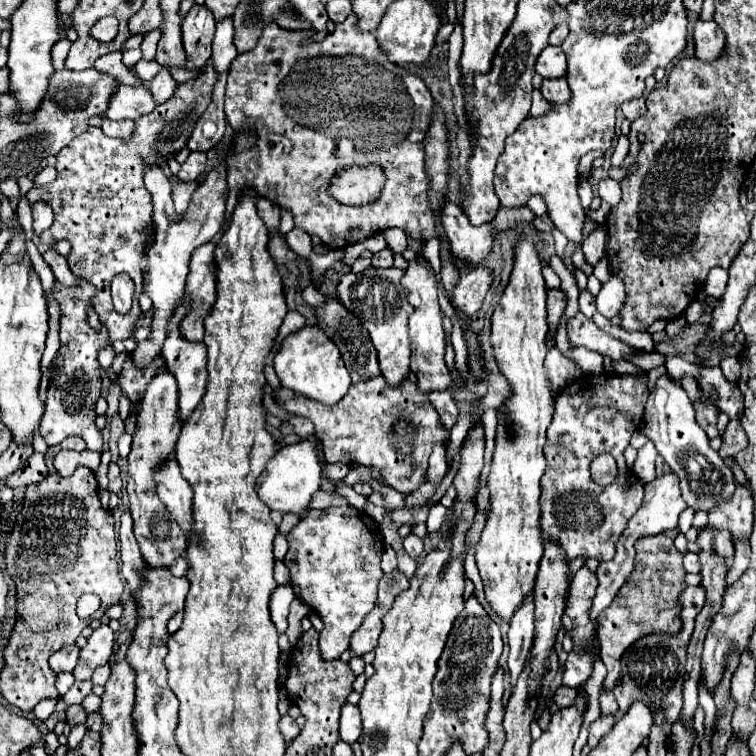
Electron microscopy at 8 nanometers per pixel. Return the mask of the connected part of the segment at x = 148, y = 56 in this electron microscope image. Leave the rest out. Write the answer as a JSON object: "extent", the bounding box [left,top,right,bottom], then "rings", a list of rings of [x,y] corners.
{"extent":[141,26,163,60],"rings":[[[157,26],[157,28],[153,28],[149,34],[145,34],[145,38],[143,38],[143,44],[141,44],[143,60],[153,60],[153,58],[155,58],[155,46],[157,46],[157,42],[159,42],[161,34],[163,34],[161,26]]]}

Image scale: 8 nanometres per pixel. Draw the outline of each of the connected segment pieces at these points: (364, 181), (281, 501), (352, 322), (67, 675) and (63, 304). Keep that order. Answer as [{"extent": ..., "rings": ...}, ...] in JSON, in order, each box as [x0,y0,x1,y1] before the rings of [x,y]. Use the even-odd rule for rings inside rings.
[{"extent":[331,166,385,204],"rings":[[[351,166],[341,170],[331,184],[331,194],[341,204],[367,204],[379,196],[385,176],[379,166]]]},{"extent":[255,440,321,516],"rings":[[[303,440],[299,444],[287,444],[275,454],[275,458],[257,478],[255,490],[261,502],[265,502],[271,510],[279,514],[303,516],[309,510],[313,494],[319,490],[319,482],[321,482],[321,466],[319,466],[317,454],[313,446],[307,440]]]},{"extent":[315,298,379,384],"rings":[[[327,298],[327,304],[323,308],[317,308],[315,316],[317,316],[317,324],[333,338],[333,342],[339,344],[339,350],[343,354],[343,362],[345,362],[345,366],[349,370],[349,376],[351,376],[353,384],[363,380],[363,378],[371,378],[371,376],[379,374],[377,352],[375,352],[375,348],[371,344],[371,338],[369,338],[367,330],[359,324],[359,320],[347,308],[343,308],[335,298]]]},{"extent":[55,672,75,696],"rings":[[[61,672],[61,674],[57,674],[55,686],[57,686],[57,690],[59,690],[59,696],[63,696],[63,694],[73,686],[73,682],[75,682],[75,678],[73,678],[71,672]]]},{"extent":[41,278,111,452],"rings":[[[77,278],[77,286],[65,286],[61,282],[55,280],[55,286],[53,286],[53,298],[55,302],[59,304],[59,336],[63,338],[63,334],[69,338],[65,342],[61,342],[59,346],[59,352],[57,352],[57,370],[53,370],[53,386],[47,388],[47,400],[45,400],[45,414],[41,418],[41,436],[45,438],[45,442],[49,446],[57,446],[63,442],[65,436],[69,434],[77,434],[81,436],[85,442],[87,442],[87,448],[89,450],[95,450],[95,452],[103,452],[103,434],[101,430],[97,428],[95,424],[95,406],[93,406],[93,400],[97,402],[99,396],[101,396],[101,386],[103,386],[103,380],[101,380],[101,370],[99,370],[99,352],[103,348],[109,348],[111,342],[109,342],[109,334],[105,334],[105,326],[99,326],[99,328],[93,328],[87,320],[87,310],[93,308],[93,294],[97,294],[97,290],[93,290],[93,284],[85,282],[85,278]]]}]

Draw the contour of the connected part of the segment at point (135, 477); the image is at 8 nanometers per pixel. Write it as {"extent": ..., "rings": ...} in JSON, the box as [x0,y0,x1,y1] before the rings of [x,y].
{"extent":[127,372,187,568],"rings":[[[169,372],[157,374],[157,378],[149,382],[149,390],[145,390],[145,398],[141,398],[137,430],[133,434],[133,446],[127,456],[127,462],[129,462],[127,494],[131,502],[129,510],[133,516],[137,544],[141,548],[143,560],[149,566],[165,566],[165,568],[171,568],[173,562],[187,548],[187,536],[183,534],[179,524],[171,518],[165,504],[157,498],[155,482],[153,482],[153,468],[171,456],[171,452],[175,450],[177,436],[181,432],[181,420],[177,416],[177,398],[179,398],[177,382]]]}

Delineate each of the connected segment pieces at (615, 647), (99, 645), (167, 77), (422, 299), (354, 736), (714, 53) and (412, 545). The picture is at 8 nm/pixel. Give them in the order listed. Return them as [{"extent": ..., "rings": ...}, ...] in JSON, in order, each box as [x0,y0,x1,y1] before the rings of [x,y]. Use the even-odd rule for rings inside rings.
[{"extent":[597,530,687,692],"rings":[[[669,530],[659,536],[639,538],[635,542],[635,568],[629,574],[625,586],[617,592],[611,606],[605,608],[597,618],[597,638],[601,644],[601,660],[607,666],[603,688],[611,692],[619,680],[621,656],[637,640],[649,634],[677,634],[681,628],[681,602],[679,596],[687,588],[683,554],[675,548],[673,540],[679,530]]]},{"extent":[73,626,115,680],"rings":[[[99,626],[89,638],[87,644],[81,648],[79,662],[73,670],[77,680],[91,680],[91,674],[97,666],[107,664],[109,658],[113,656],[113,644],[115,644],[115,634],[109,626]]]},{"extent":[149,68,177,104],"rings":[[[161,68],[161,72],[159,72],[159,74],[151,80],[151,84],[149,84],[149,90],[151,90],[151,94],[153,94],[155,104],[167,102],[167,100],[173,96],[175,88],[177,88],[177,82],[175,82],[173,76],[169,74],[169,70],[165,70],[165,68]]]},{"extent":[401,260,451,394],"rings":[[[425,260],[409,262],[401,284],[409,290],[409,304],[415,306],[415,312],[409,316],[409,340],[411,340],[411,370],[417,376],[421,394],[445,392],[451,386],[451,372],[445,364],[445,330],[443,330],[443,314],[437,302],[437,282],[433,270],[427,268]]]},{"extent":[339,704,361,744],"rings":[[[345,704],[343,706],[339,736],[347,744],[353,744],[353,742],[359,740],[359,736],[361,736],[361,716],[359,716],[357,706],[353,706],[353,704]]]},{"extent":[695,22,725,62],"rings":[[[701,22],[695,24],[695,44],[697,44],[697,58],[701,62],[715,62],[721,58],[725,48],[725,32],[715,22]]]},{"extent":[403,534,423,560],"rings":[[[409,534],[409,536],[403,540],[403,548],[405,548],[405,552],[407,552],[413,560],[419,560],[419,558],[423,556],[423,540],[417,538],[417,536],[413,536],[413,534]]]}]

